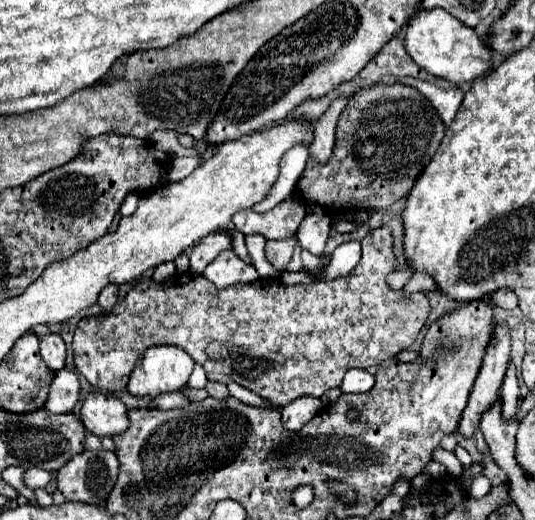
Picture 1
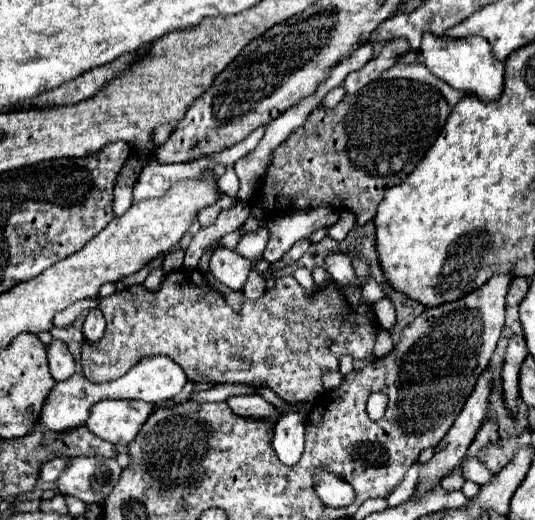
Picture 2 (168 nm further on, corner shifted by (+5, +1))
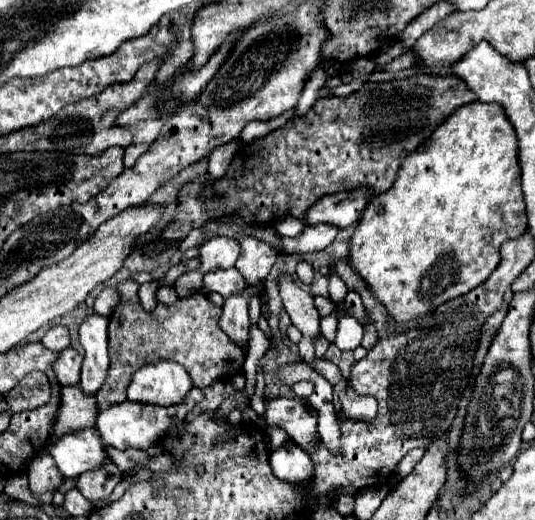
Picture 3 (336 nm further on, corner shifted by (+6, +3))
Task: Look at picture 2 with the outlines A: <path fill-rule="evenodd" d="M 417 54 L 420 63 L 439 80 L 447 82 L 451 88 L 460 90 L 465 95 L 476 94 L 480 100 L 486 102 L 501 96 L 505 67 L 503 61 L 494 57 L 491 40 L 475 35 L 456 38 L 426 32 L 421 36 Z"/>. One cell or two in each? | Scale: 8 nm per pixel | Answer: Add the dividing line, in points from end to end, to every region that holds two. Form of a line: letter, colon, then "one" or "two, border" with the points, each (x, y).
A: one

